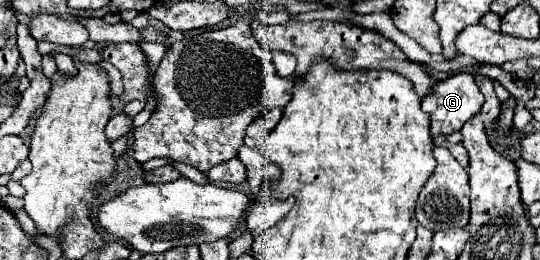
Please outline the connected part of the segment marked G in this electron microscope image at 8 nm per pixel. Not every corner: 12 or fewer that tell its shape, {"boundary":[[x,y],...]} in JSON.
{"boundary":[[467,71],[435,81],[421,109],[431,133],[459,131],[483,105]]}

